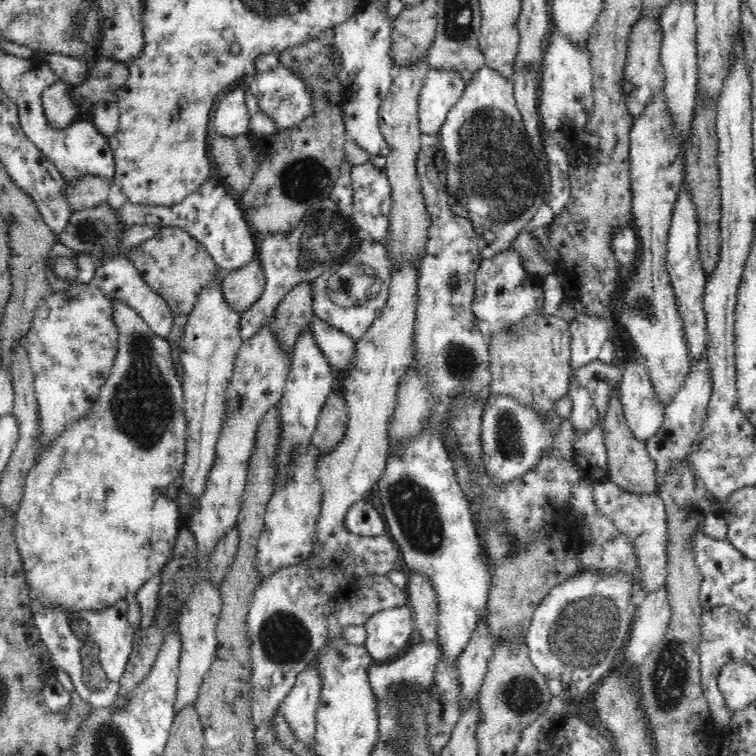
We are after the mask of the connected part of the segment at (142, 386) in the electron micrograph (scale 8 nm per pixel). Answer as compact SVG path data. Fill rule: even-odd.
M113 298L110 300L112 300L112 314L119 336L118 350L111 375L106 384L102 385L100 395L89 415L85 415L84 418L67 427L66 431L59 435L54 445L40 453L42 459L34 464L27 475L22 500L16 512L14 535L23 562L25 581L32 600L42 603L44 607L61 606L66 610L103 611L122 599L134 596L150 577L157 574L161 568L163 570L170 552L175 549L178 529L184 526L184 519L178 511L178 501L172 493L172 482L181 477L183 472L188 433L183 388L181 382L176 378L175 360L171 355L170 343L166 337L154 334L148 324L140 318L140 315L125 302L113 300Z

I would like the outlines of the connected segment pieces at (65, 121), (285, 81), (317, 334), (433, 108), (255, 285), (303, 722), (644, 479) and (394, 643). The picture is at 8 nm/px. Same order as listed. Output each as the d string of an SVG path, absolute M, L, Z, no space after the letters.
M58 80L42 91L42 102L47 123L52 128L66 128L74 122L77 105L70 98L68 84Z
M283 65L272 71L250 72L245 78L246 87L254 94L261 110L274 119L278 129L287 129L300 124L314 114L311 92L307 90L305 79L297 72L286 69Z
M314 316L310 324L316 345L332 368L345 370L354 362L356 341L341 330Z
M429 69L418 100L422 134L438 136L448 111L460 100L465 86L456 70Z
M256 256L248 265L225 273L221 287L226 303L232 310L244 313L254 304L264 292L266 277Z
M313 661L296 679L290 694L279 706L279 712L288 721L289 727L308 748L313 748L316 732L316 713L322 694L321 678Z
M615 387L613 393L610 394L610 406L606 410L606 417L604 417L604 435L608 454L609 481L631 493L658 494L656 463L650 458L645 442L637 440L630 431L625 420L618 387Z
M409 605L381 610L368 618L364 625L367 632L364 645L374 661L384 662L408 644L414 632L412 620Z

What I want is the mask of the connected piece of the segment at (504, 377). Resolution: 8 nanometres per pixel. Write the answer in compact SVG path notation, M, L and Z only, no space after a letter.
M542 307L488 340L492 396L514 397L518 403L550 417L555 403L568 395L571 376L571 334L569 323L556 315L544 315Z

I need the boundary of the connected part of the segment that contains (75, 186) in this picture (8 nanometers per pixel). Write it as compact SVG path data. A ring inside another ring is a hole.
M86 174L79 182L66 184L64 193L66 193L70 207L74 212L78 212L78 210L86 210L86 208L94 208L108 203L110 181L111 179Z

